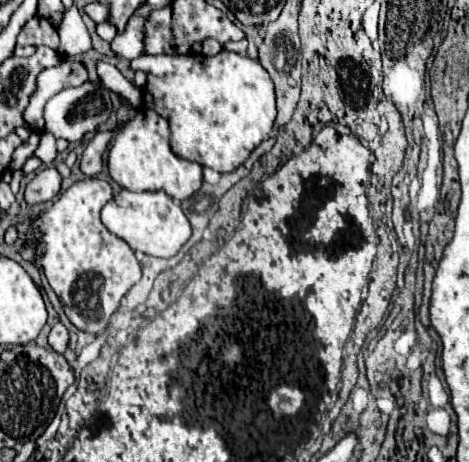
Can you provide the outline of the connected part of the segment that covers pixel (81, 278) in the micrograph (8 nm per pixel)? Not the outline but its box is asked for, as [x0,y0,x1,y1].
[22,178,140,336]

